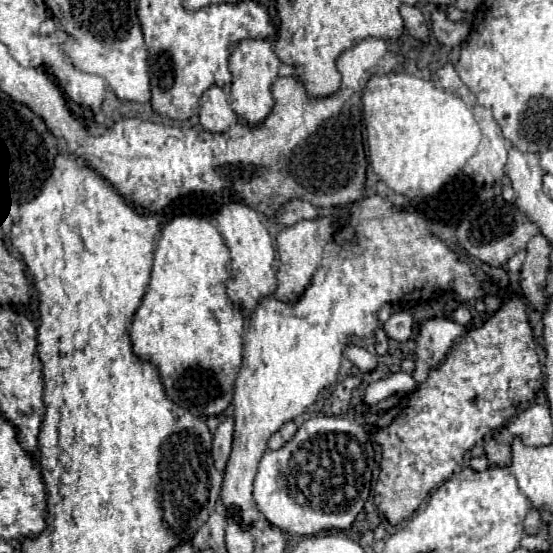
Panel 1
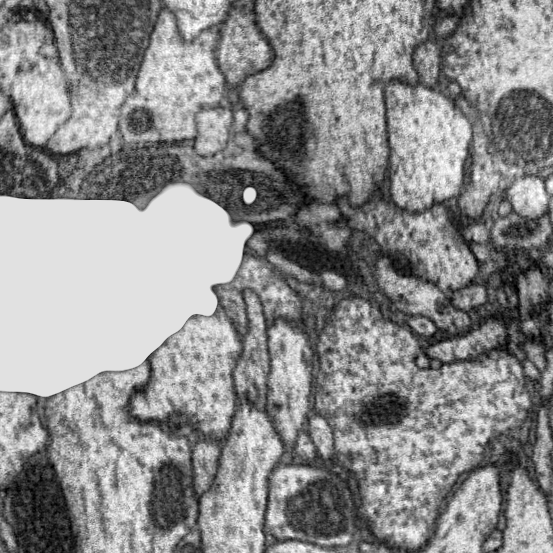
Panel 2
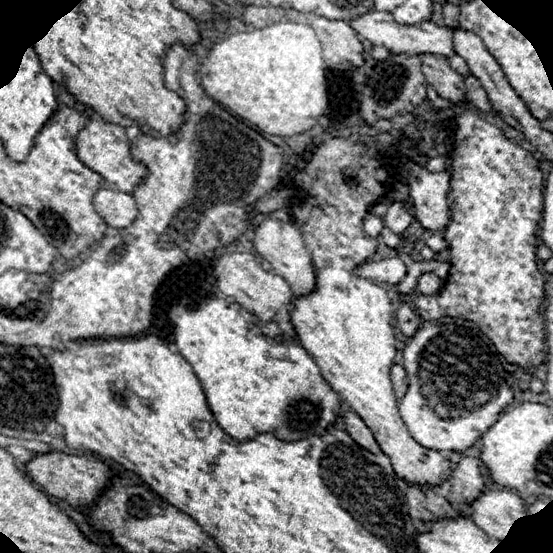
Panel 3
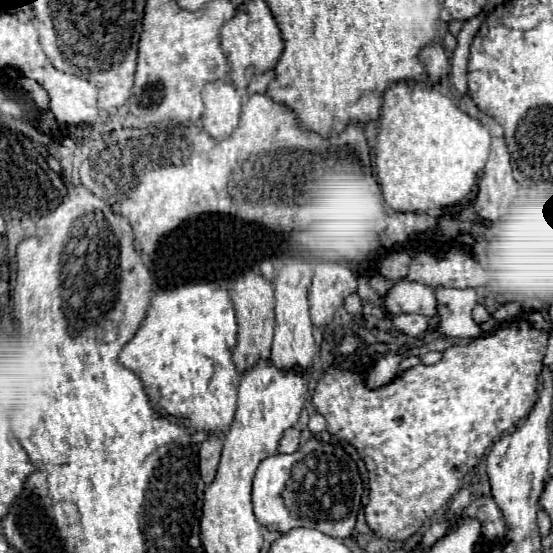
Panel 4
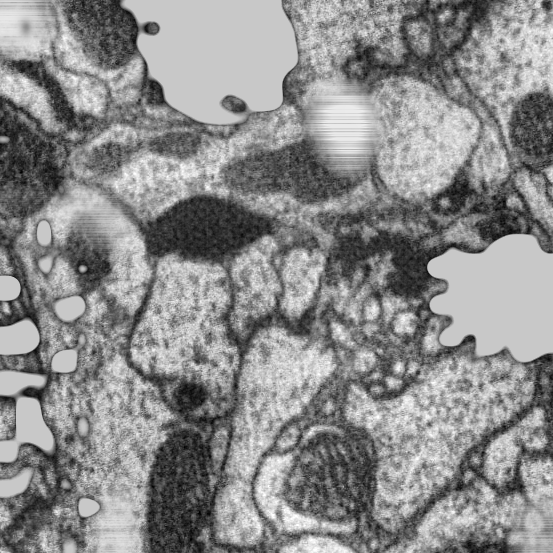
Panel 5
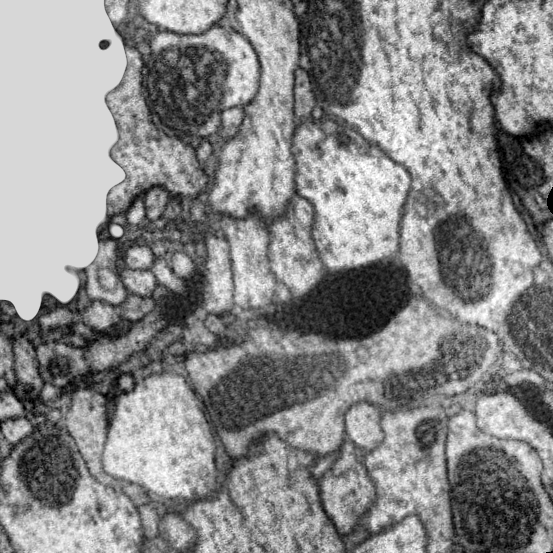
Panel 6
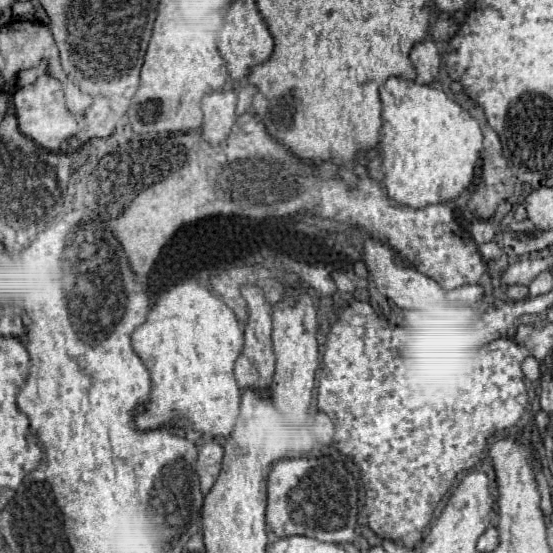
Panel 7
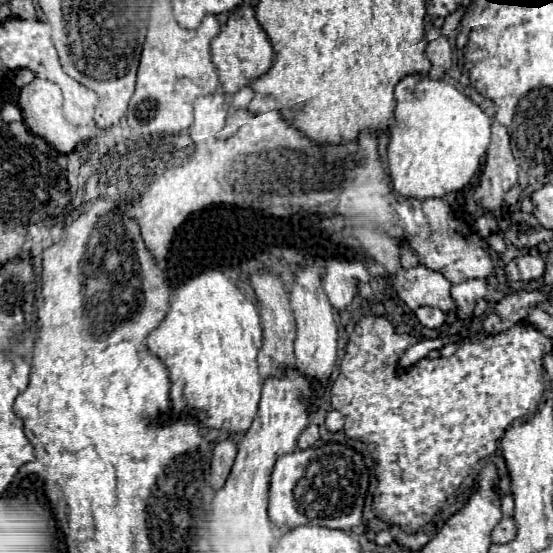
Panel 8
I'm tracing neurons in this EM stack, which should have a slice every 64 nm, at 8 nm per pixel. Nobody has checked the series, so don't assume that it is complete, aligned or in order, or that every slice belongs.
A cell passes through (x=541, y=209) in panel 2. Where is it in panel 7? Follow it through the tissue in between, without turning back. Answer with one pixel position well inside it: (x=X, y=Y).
(x=545, y=208)

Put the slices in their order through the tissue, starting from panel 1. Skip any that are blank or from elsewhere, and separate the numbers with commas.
1, 3, 5, 6, 4, 8, 7, 2

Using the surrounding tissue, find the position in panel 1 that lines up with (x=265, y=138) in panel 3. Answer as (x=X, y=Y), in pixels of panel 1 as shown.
(x=369, y=173)

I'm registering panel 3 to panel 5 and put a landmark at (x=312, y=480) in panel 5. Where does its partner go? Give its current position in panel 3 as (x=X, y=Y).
(x=449, y=390)

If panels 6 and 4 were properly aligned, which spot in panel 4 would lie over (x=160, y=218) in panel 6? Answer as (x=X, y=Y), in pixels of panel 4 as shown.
(x=375, y=363)

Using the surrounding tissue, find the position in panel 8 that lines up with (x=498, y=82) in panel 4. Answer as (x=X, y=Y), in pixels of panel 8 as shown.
(x=498, y=65)

